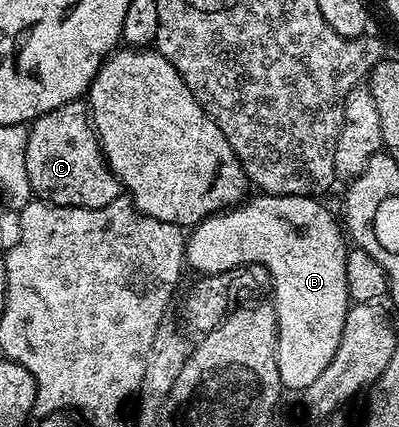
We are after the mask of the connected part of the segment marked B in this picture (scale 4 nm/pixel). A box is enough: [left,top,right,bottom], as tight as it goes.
[184,194,350,390]

